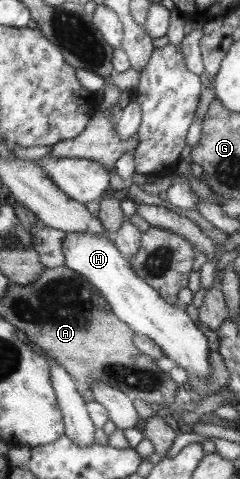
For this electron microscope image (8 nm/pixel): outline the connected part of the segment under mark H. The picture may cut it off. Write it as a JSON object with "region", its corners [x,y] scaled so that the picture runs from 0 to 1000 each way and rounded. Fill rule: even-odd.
{"region":[[[275,486],[267,522],[271,555],[383,591],[454,626],[475,656],[550,683],[575,701],[608,701],[650,714],[688,745],[725,762],[758,764],[788,785],[850,793],[875,785],[879,764],[863,741],[883,727],[871,724],[867,701],[792,664],[775,641],[708,633],[675,622],[658,605],[592,585],[475,505],[400,489]]]}

